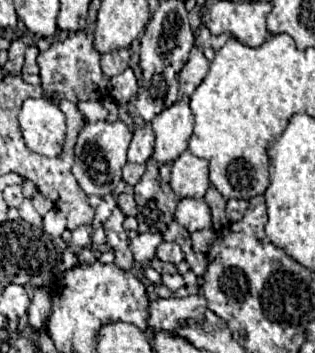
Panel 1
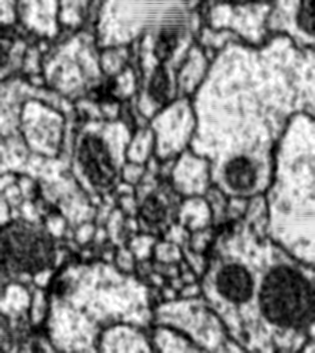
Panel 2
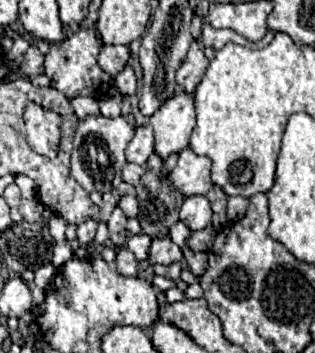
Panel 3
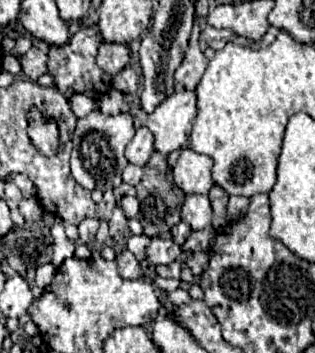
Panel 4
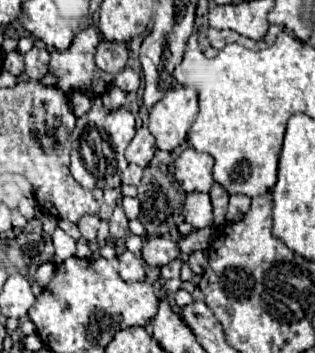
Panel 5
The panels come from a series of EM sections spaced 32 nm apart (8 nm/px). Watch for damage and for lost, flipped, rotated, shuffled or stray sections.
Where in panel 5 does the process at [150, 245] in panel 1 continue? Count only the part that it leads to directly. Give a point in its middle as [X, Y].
[135, 244]

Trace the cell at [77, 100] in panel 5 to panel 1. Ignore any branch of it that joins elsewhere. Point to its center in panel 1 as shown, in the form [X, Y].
[93, 111]

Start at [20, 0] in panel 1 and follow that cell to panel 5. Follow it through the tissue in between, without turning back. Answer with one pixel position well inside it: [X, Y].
[40, 16]

